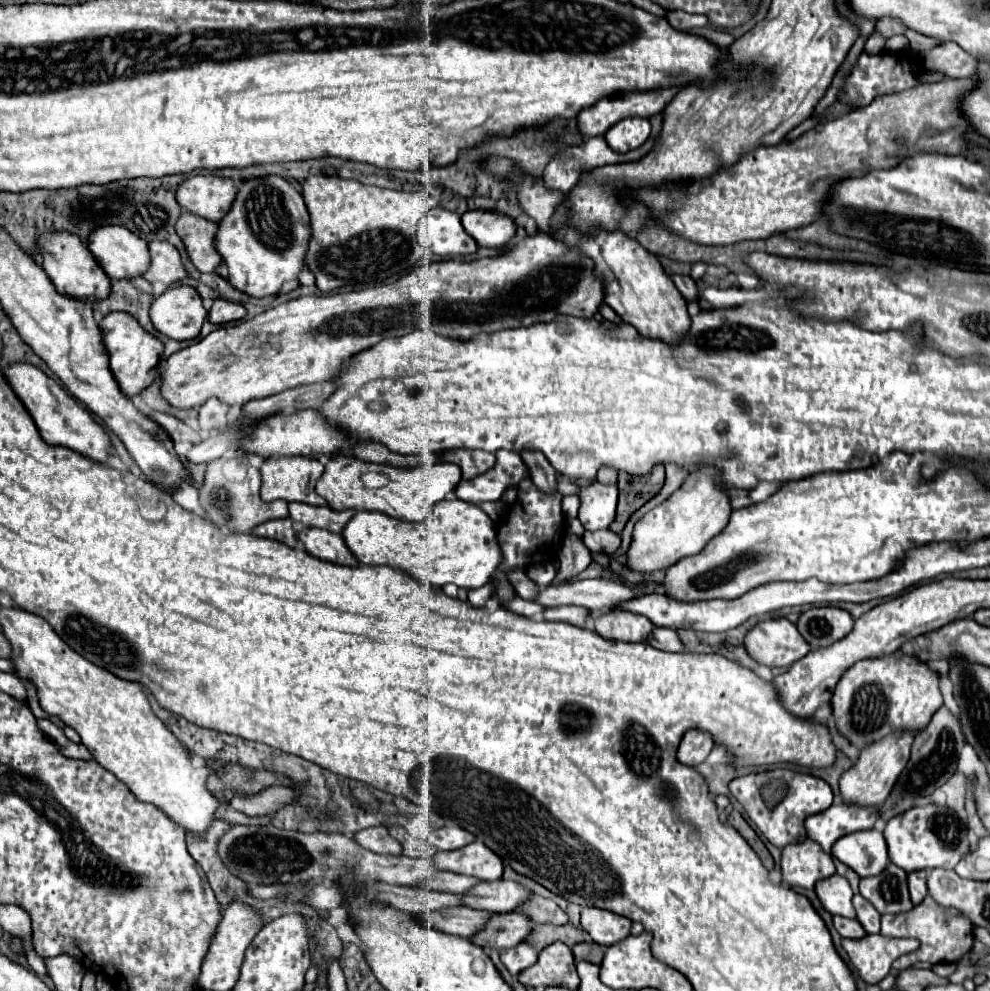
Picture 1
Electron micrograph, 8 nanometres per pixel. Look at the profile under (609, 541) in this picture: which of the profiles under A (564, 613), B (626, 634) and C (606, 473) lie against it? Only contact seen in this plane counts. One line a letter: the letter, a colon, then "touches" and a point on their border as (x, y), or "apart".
A: apart
B: apart
C: apart

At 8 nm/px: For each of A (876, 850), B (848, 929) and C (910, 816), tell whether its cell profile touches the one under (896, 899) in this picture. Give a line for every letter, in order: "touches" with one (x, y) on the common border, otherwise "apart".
A: touches (876, 874)
B: apart
C: touches (899, 866)

